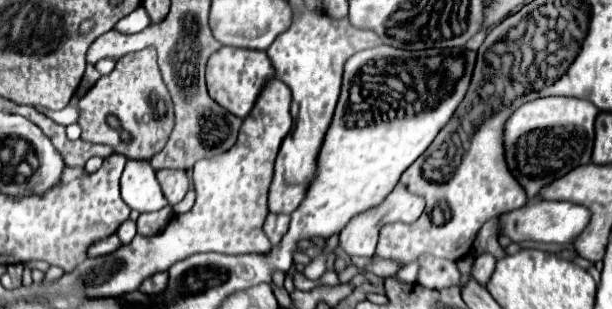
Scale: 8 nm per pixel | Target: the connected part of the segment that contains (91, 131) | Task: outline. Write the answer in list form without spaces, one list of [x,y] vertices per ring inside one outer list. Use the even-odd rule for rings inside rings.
[[[146,47],[142,51],[122,55],[114,71],[100,77],[92,91],[80,97],[78,113],[78,125],[84,141],[110,145],[116,153],[122,153],[128,159],[150,159],[154,153],[158,153],[166,145],[166,139],[174,127],[174,107],[156,65],[156,49]],[[108,115],[118,117],[120,131],[128,131],[130,141],[124,143],[120,139],[120,131],[108,125]]]

